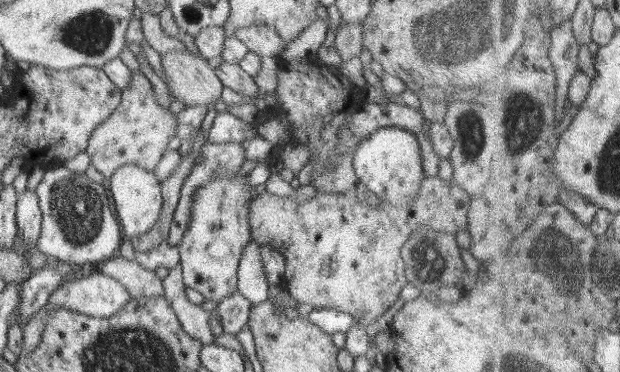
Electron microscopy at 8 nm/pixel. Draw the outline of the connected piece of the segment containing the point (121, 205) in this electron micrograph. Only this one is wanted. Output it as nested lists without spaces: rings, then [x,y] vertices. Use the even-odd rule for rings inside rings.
[[[128,164],[120,166],[108,179],[109,193],[112,193],[124,237],[134,240],[135,237],[153,229],[159,219],[163,202],[162,185],[154,172],[136,164]]]

